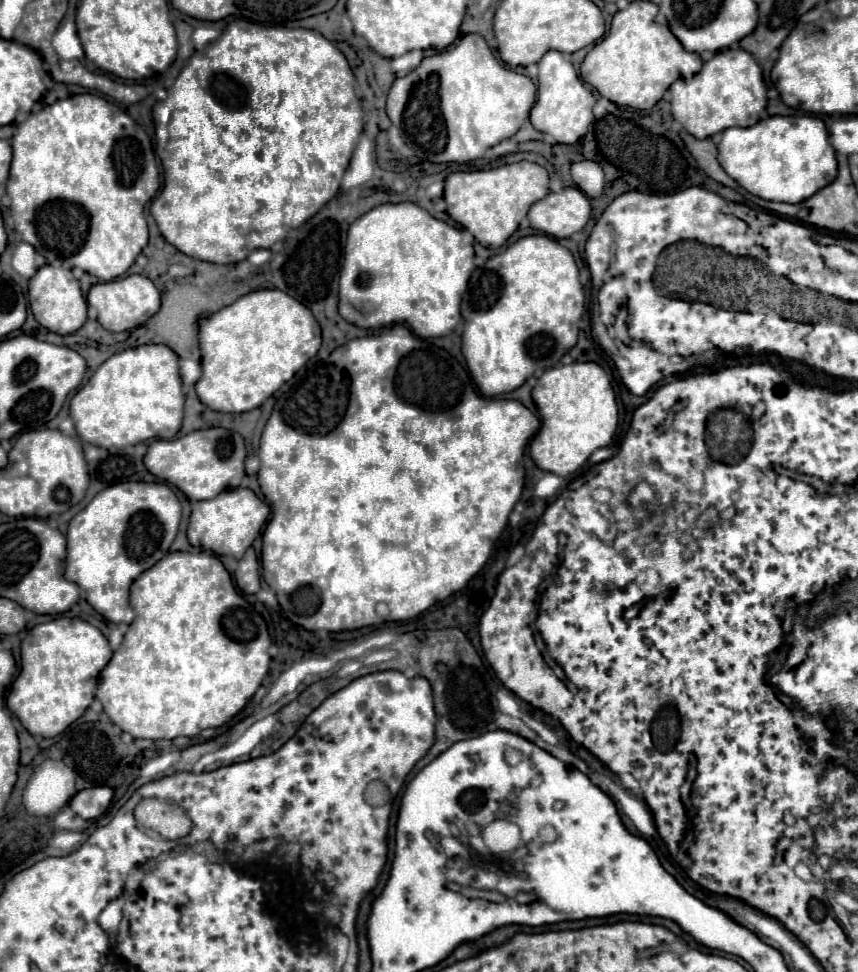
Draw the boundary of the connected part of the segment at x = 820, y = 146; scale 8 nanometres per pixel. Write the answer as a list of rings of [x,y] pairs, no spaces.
[[[770,116],[750,128],[728,128],[718,144],[718,162],[750,194],[786,204],[808,200],[838,176],[826,124],[816,116]]]

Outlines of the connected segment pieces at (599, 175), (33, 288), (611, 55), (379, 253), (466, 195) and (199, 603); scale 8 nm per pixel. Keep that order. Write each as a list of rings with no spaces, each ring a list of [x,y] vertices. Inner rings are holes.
[[[576,162],[572,166],[572,180],[590,198],[600,196],[604,190],[604,172],[596,162]]]
[[[42,266],[28,284],[28,304],[40,326],[56,334],[72,334],[86,322],[86,300],[80,292],[78,280],[66,268]]]
[[[630,2],[626,10],[614,14],[608,36],[596,42],[580,66],[584,82],[618,106],[648,110],[674,80],[692,78],[702,68],[702,58],[688,54],[668,26],[656,22],[656,14],[658,6],[654,2]]]
[[[412,202],[380,204],[360,216],[348,230],[344,261],[339,279],[340,316],[360,328],[382,328],[390,324],[406,324],[420,338],[448,336],[462,322],[460,300],[466,292],[474,270],[472,234],[464,228],[450,226]]]
[[[514,162],[492,170],[454,172],[446,178],[444,200],[448,214],[486,248],[500,248],[518,230],[520,220],[528,214],[530,206],[550,192],[548,170],[534,162]]]
[[[168,552],[158,564],[154,564],[154,568],[150,568],[150,572],[142,572],[142,576],[138,576],[138,580],[134,580],[134,584],[130,588],[130,604],[134,608],[136,618],[130,624],[122,646],[118,648],[118,652],[114,652],[110,664],[102,670],[102,676],[98,676],[96,698],[102,702],[104,712],[108,714],[108,718],[114,724],[118,724],[124,732],[128,732],[132,738],[148,738],[148,740],[166,738],[166,740],[172,740],[176,736],[196,736],[204,728],[218,728],[224,722],[228,722],[232,716],[236,716],[246,706],[246,702],[254,696],[254,692],[262,684],[264,676],[268,674],[268,666],[270,666],[270,656],[268,656],[270,634],[268,634],[266,622],[236,592],[228,570],[224,568],[224,564],[214,554],[210,554],[210,552],[198,552],[198,554]]]

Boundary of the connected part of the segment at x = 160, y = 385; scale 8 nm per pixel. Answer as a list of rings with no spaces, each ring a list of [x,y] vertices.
[[[138,346],[110,356],[70,400],[70,418],[84,442],[126,448],[152,438],[172,440],[184,416],[178,356],[168,346]]]

